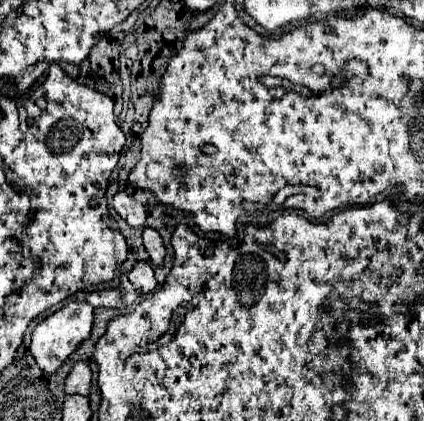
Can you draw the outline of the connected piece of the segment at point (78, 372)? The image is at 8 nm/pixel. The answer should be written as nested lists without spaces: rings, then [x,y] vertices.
[[[77,362],[67,380],[65,380],[65,392],[67,394],[83,394],[89,396],[91,394],[91,370],[85,362]]]

